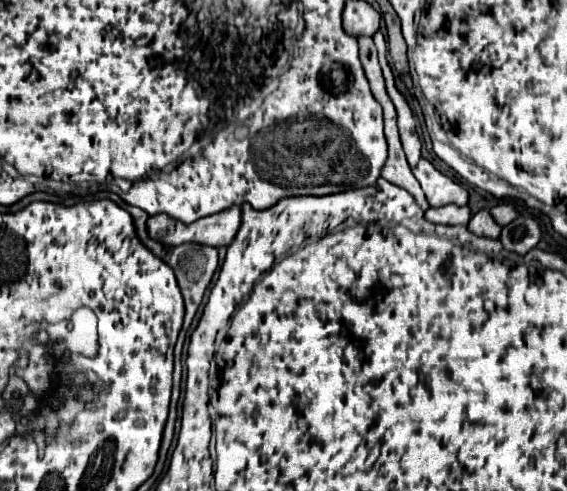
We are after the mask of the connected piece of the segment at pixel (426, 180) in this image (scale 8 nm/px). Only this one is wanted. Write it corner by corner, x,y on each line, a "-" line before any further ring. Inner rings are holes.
420,160
418,166
414,168
414,176
418,178
430,206
446,206
446,204
456,204
456,206
466,206
468,204
468,192
452,182
448,176
440,174
428,160

